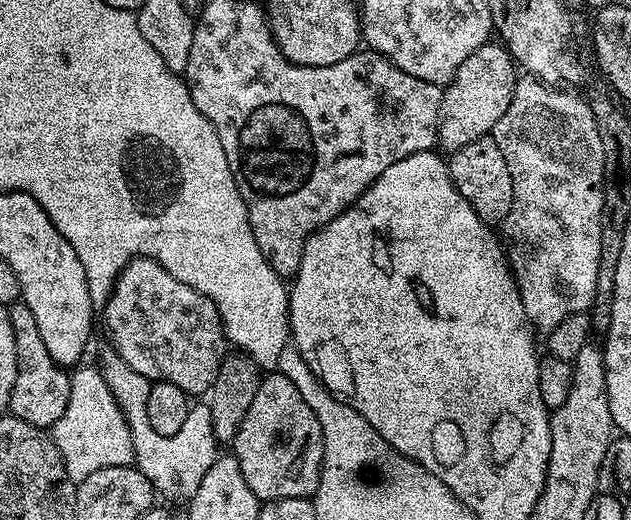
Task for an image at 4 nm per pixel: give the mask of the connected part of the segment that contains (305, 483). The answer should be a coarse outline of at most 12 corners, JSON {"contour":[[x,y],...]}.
{"contour":[[277,370],[233,454],[260,502],[314,497],[321,422]]}

